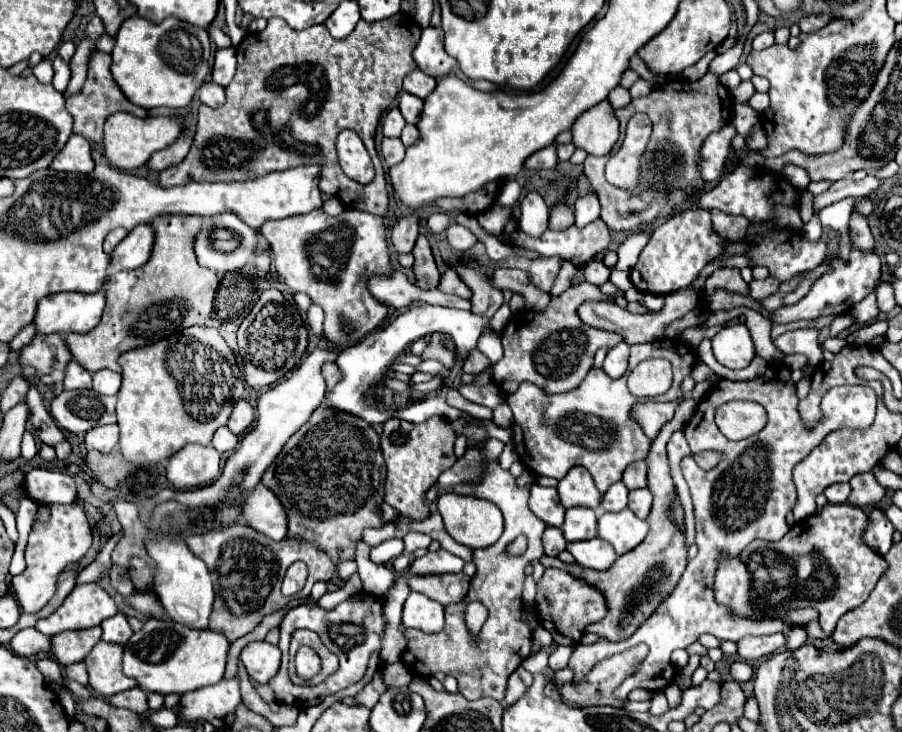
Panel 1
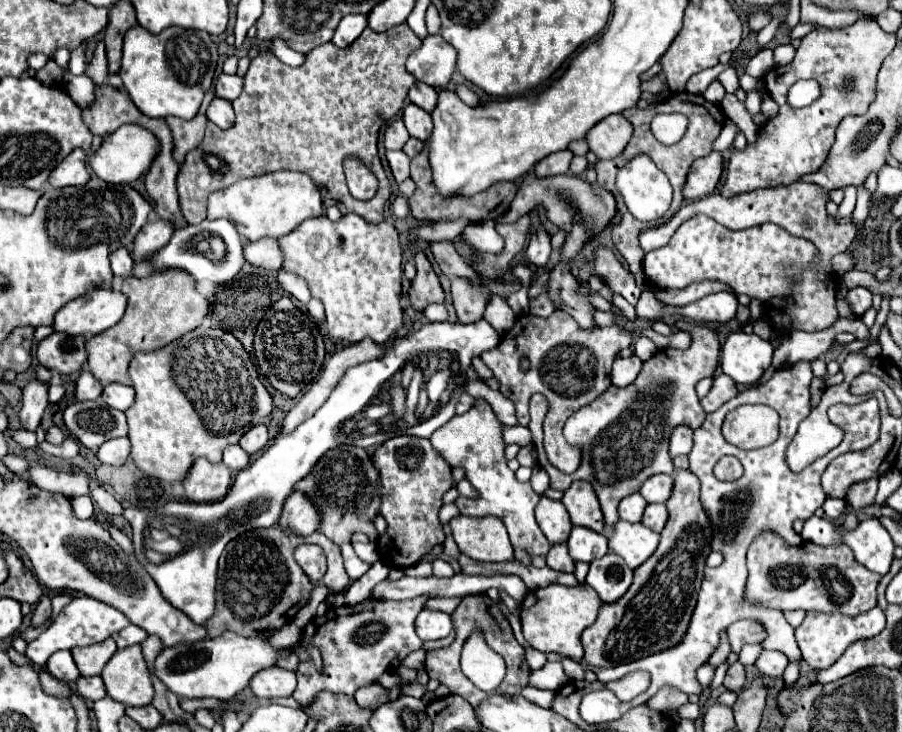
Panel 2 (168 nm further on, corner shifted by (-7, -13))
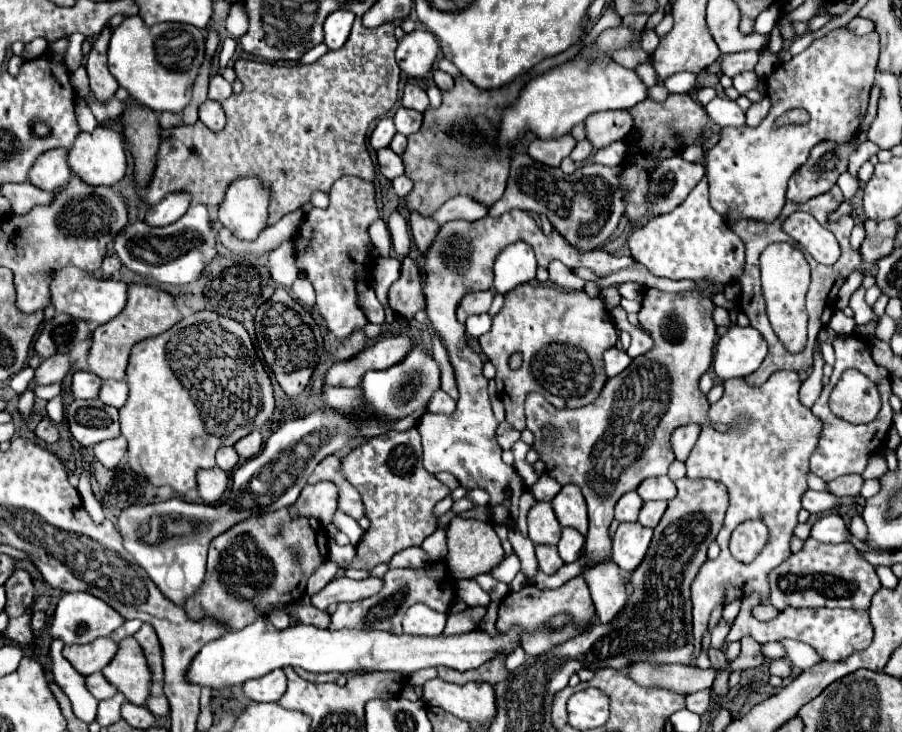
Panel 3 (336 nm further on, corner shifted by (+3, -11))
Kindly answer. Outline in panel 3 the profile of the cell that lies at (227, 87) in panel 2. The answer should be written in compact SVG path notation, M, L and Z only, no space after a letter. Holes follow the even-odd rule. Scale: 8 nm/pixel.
M213 76L211 82L209 82L209 98L211 100L217 100L217 102L223 102L225 98L229 98L233 94L231 90L231 84L223 78L223 76Z

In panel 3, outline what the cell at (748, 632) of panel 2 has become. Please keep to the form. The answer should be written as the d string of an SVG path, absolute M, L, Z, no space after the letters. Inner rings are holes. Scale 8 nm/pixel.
M743 604L739 616L735 618L735 626L731 628L731 632L725 638L725 644L733 642L733 640L741 640L743 636L751 636L759 644L777 642L777 640L785 640L785 638L799 640L799 642L811 644L821 656L825 656L825 660L839 662L839 660L849 658L853 652L865 650L871 644L873 626L871 626L867 610L841 610L841 608L835 608L835 610L829 610L829 608L787 608L787 610L779 612L769 622L757 622L751 616L751 608Z

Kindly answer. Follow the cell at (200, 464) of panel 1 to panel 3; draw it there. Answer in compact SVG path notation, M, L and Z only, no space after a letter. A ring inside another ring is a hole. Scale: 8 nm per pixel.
M217 466L211 470L197 472L197 490L199 490L199 496L207 504L215 504L223 498L225 490L227 490L227 482L229 482L229 474Z

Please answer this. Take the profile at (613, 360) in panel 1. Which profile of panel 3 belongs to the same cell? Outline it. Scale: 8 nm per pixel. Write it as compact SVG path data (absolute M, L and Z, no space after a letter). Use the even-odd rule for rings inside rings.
M619 346L615 348L609 348L605 354L603 354L603 362L605 362L605 372L609 378L617 376L619 372L623 372L629 364L631 364L631 358L627 356L625 350L621 350Z

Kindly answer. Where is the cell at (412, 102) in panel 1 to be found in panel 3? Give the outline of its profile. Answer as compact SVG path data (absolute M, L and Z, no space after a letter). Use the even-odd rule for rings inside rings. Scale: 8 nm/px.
M399 108L393 116L393 122L395 122L395 128L399 134L403 136L409 136L409 134L415 134L419 128L421 128L421 120L423 120L423 114L417 112L417 110L407 110L407 108Z

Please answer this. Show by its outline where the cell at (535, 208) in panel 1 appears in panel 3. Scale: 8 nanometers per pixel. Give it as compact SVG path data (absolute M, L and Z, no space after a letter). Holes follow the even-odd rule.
M527 242L509 244L495 260L495 282L493 288L497 294L507 294L521 284L527 284L535 278L537 262L533 248Z

